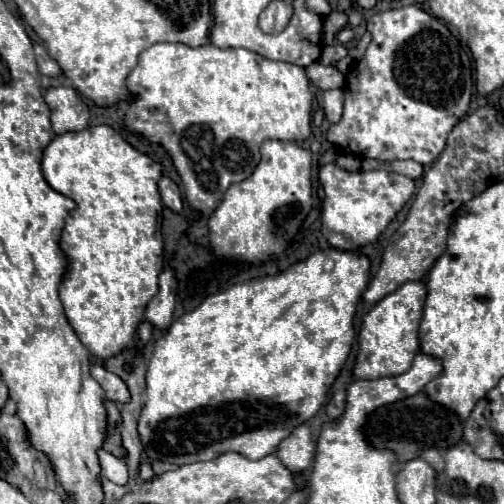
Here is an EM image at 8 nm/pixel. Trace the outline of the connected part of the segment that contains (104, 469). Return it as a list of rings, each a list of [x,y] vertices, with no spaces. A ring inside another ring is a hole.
[[[99,450],[97,456],[99,456],[99,466],[101,466],[101,476],[109,478],[115,484],[127,482],[127,466],[121,458],[117,458],[117,456],[113,456],[111,452],[105,452],[105,450]]]

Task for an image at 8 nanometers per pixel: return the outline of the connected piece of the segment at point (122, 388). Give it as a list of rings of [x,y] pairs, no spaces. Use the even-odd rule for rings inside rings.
[[[95,364],[95,366],[91,366],[91,376],[99,382],[107,400],[113,400],[113,402],[127,402],[129,400],[129,390],[117,374]]]

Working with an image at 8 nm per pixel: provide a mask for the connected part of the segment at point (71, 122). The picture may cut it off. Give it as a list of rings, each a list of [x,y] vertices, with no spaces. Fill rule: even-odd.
[[[57,86],[45,92],[45,102],[51,110],[55,134],[83,130],[89,124],[89,108],[71,86]]]

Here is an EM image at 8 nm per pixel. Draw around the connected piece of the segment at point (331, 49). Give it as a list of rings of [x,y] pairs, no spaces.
[[[323,46],[323,54],[321,54],[319,62],[327,66],[327,64],[333,64],[333,62],[341,60],[345,54],[347,54],[345,46]]]

